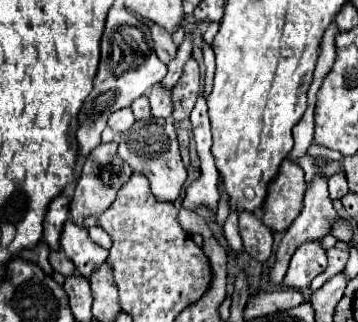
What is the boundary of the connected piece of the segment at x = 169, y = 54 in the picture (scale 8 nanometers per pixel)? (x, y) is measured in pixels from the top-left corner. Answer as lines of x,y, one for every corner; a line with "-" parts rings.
155,23
149,27
149,31
151,31
151,39
153,39
153,43
155,43
155,55
157,55
163,63
169,63
169,61
175,57
175,51
177,51
175,43
171,41
171,33
165,33
165,29
161,29
161,27
155,25

